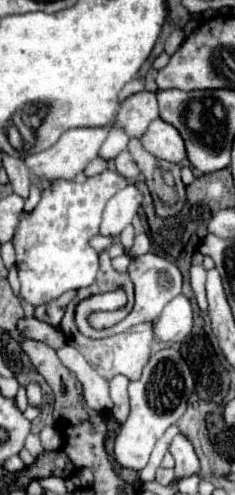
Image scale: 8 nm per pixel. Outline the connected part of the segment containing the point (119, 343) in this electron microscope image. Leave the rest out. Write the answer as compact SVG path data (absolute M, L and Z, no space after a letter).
M77 296L69 306L67 306L67 314L61 322L61 330L67 338L67 344L71 346L77 346L79 352L83 352L85 360L105 378L105 380L111 380L113 376L117 374L123 374L127 376L129 380L139 380L141 378L141 372L143 372L143 366L149 362L149 356L151 356L151 344L153 344L153 336L151 336L151 328L153 324L137 324L133 328L129 328L127 332L121 332L121 334L115 334L115 336L109 336L109 338L99 338L99 340L91 340L91 338L85 338L77 326L75 326L75 308L77 304L83 300L83 296Z

